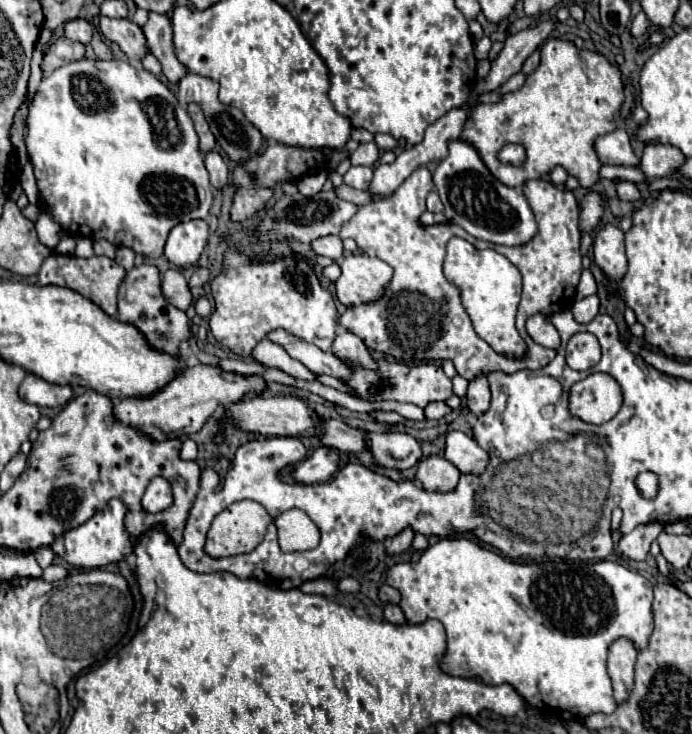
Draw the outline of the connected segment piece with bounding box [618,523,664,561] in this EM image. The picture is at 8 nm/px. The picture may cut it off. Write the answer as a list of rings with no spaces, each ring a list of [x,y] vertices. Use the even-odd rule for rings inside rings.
[[[646,523],[636,527],[634,531],[630,531],[628,535],[624,535],[618,543],[620,551],[624,557],[630,557],[634,561],[644,561],[650,549],[650,543],[658,537],[658,533],[664,527],[660,527],[660,523]]]

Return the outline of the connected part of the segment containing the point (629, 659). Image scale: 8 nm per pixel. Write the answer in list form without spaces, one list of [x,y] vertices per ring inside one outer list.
[[[618,639],[612,643],[608,651],[608,675],[612,679],[614,699],[616,703],[624,703],[634,687],[634,663],[636,663],[636,649],[632,641]]]

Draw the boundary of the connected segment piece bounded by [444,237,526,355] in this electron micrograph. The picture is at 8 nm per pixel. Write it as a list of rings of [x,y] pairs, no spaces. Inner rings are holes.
[[[452,237],[446,245],[444,275],[450,283],[456,283],[462,291],[462,303],[474,323],[476,333],[494,349],[504,355],[524,355],[526,347],[516,345],[516,279],[520,271],[508,263],[508,259],[494,249],[478,251],[472,243],[460,237]]]

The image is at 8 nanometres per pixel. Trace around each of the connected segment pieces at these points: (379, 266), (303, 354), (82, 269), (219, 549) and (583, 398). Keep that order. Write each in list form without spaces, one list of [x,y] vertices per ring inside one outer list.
[[[366,253],[348,255],[340,269],[342,273],[334,285],[338,301],[346,307],[378,299],[384,283],[392,277],[392,267]]]
[[[272,331],[270,339],[274,343],[280,343],[288,351],[288,355],[292,355],[294,359],[300,359],[314,373],[326,373],[338,379],[348,379],[354,373],[350,365],[346,365],[332,353],[324,353],[318,347],[312,347],[310,343],[304,343],[302,339],[288,335],[286,331]]]
[[[52,253],[40,267],[38,271],[38,283],[40,285],[60,285],[60,287],[68,287],[80,295],[84,295],[86,299],[90,299],[92,303],[96,303],[106,315],[116,317],[116,297],[118,297],[118,287],[124,281],[126,271],[116,265],[112,259],[108,257],[90,257],[90,259],[78,259],[74,255],[66,257],[60,253]]]
[[[248,499],[236,501],[232,503],[232,507],[226,507],[220,515],[216,515],[216,519],[212,521],[212,527],[206,539],[206,553],[210,557],[228,557],[228,555],[248,553],[264,539],[268,523],[272,523],[272,517],[260,503],[248,501]]]
[[[594,373],[570,389],[570,411],[586,423],[606,423],[620,405],[620,385],[608,373]]]

